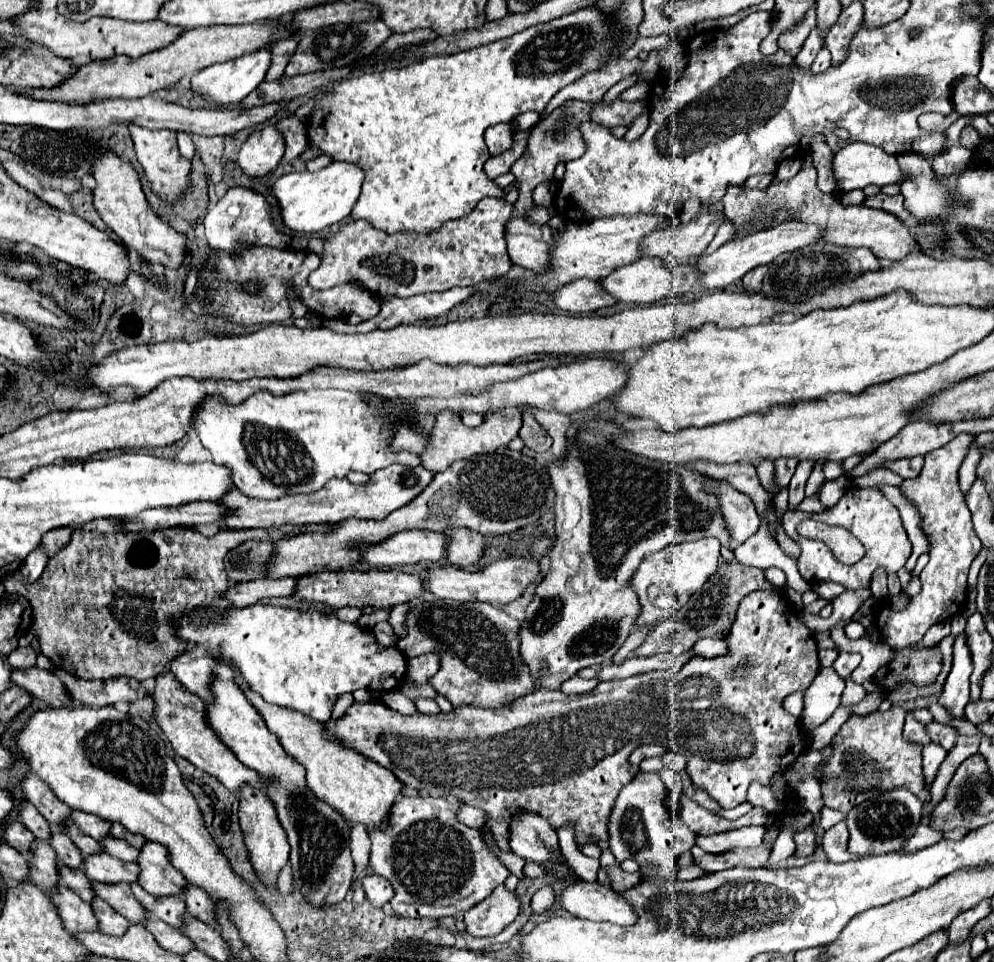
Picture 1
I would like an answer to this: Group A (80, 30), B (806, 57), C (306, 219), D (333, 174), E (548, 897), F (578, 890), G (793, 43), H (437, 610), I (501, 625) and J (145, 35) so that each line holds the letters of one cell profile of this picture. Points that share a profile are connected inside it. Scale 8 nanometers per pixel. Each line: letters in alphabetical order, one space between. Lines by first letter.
A J
B
C D
E
F
G
H I

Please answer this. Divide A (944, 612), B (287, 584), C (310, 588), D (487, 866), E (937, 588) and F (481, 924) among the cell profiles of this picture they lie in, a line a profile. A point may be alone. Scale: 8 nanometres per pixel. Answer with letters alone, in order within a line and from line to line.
A E
B
C
D
F

